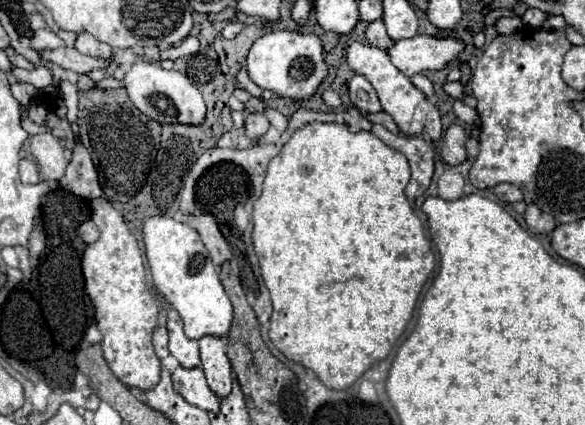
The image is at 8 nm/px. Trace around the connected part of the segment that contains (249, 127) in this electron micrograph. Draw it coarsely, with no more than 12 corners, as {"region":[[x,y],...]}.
{"region":[[255,112],[245,116],[245,134],[261,140],[269,120]]}

